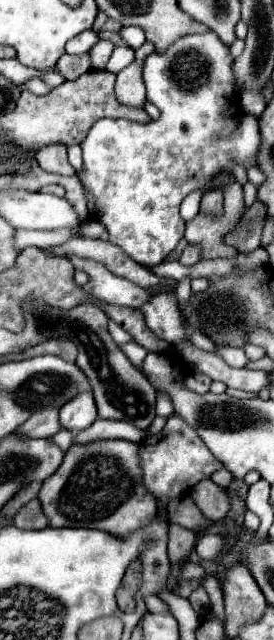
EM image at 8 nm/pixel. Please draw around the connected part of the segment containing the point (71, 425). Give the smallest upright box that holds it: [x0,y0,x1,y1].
[59,392,97,432]

